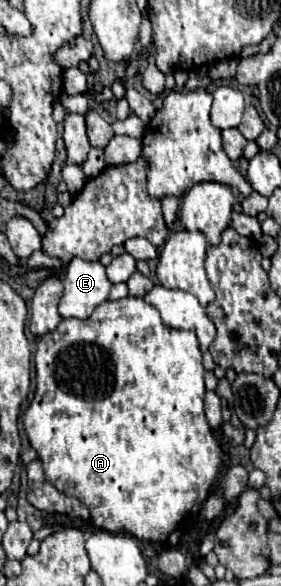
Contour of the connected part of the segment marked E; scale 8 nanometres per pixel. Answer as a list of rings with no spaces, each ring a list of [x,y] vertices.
[[[72,258],[64,270],[64,296],[58,306],[60,316],[86,320],[98,304],[108,300],[110,288],[112,282],[100,262]]]

